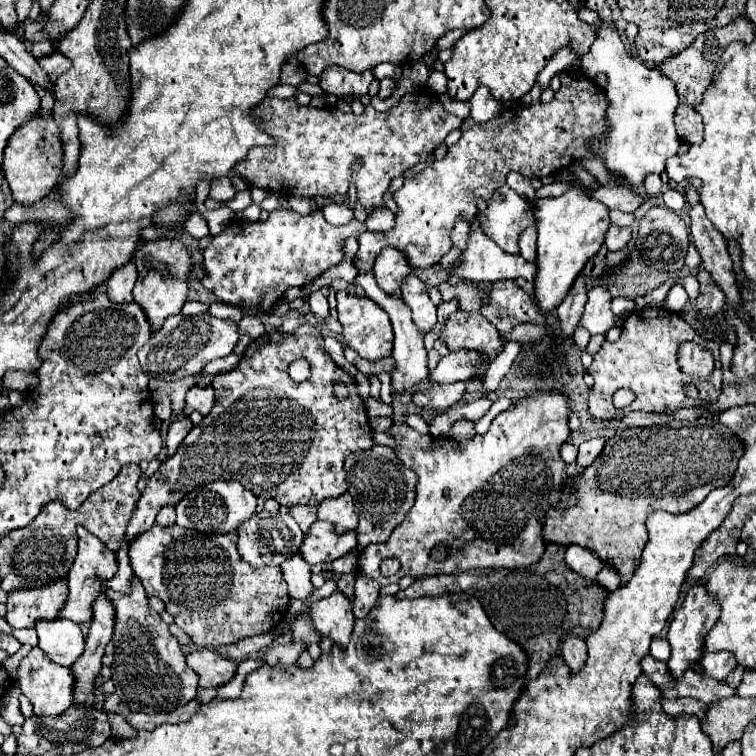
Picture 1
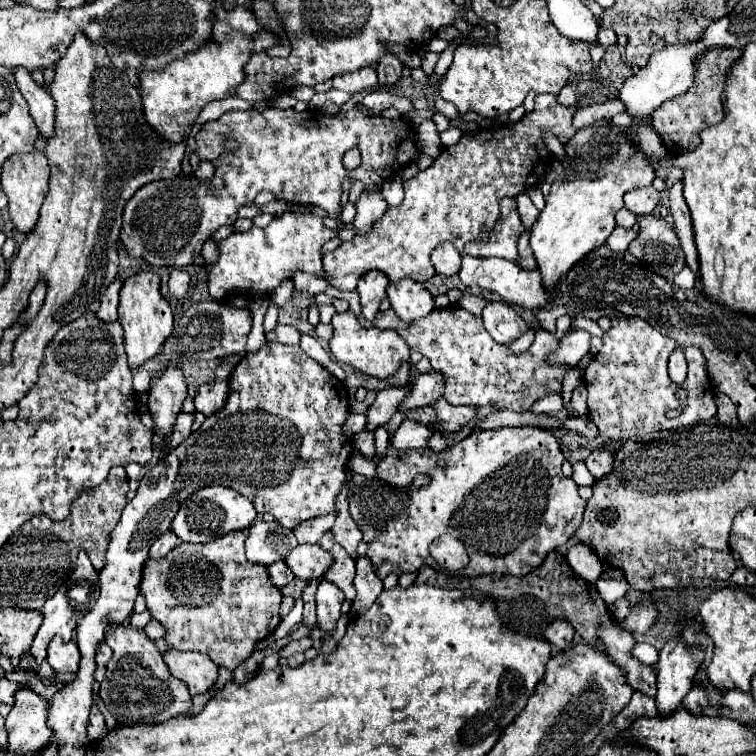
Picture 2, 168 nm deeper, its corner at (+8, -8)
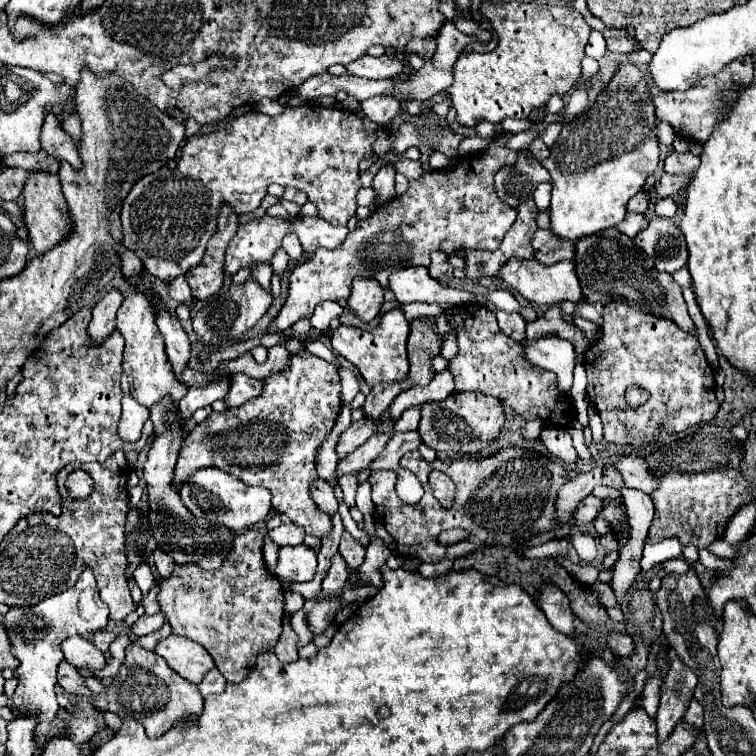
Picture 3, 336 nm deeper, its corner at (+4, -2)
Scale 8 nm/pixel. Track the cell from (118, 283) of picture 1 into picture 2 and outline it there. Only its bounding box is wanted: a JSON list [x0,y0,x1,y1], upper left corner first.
[96,277,122,321]

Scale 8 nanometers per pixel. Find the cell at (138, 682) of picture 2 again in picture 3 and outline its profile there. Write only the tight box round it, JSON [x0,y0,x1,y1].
[96,645,202,739]

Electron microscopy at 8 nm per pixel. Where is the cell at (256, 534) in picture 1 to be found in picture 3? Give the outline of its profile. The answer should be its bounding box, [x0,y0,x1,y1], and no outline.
[268,523,304,547]

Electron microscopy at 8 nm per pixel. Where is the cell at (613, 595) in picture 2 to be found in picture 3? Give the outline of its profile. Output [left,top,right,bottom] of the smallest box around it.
[642,537,682,573]

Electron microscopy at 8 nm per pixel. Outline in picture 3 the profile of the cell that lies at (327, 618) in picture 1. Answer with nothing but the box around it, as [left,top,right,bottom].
[322,553,348,595]

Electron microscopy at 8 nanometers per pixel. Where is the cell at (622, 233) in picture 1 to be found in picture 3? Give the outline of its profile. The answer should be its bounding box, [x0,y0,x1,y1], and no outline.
[618,213,648,239]

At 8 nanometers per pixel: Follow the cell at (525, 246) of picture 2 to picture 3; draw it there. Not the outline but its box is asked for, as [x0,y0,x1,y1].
[534,229,576,265]

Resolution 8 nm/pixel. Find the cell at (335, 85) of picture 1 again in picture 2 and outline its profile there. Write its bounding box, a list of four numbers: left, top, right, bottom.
[332,67,378,93]

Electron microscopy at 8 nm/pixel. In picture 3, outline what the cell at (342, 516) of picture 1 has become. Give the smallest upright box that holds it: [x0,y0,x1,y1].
[340,531,364,569]

